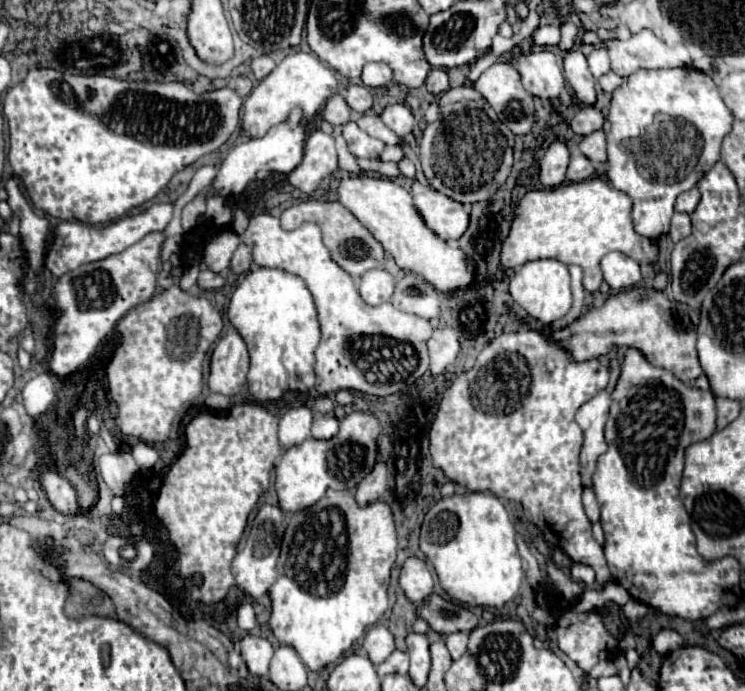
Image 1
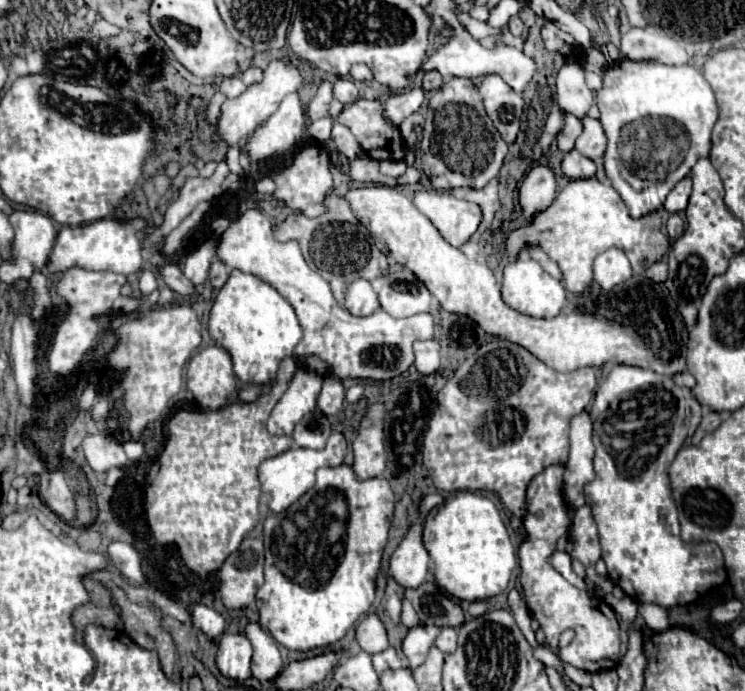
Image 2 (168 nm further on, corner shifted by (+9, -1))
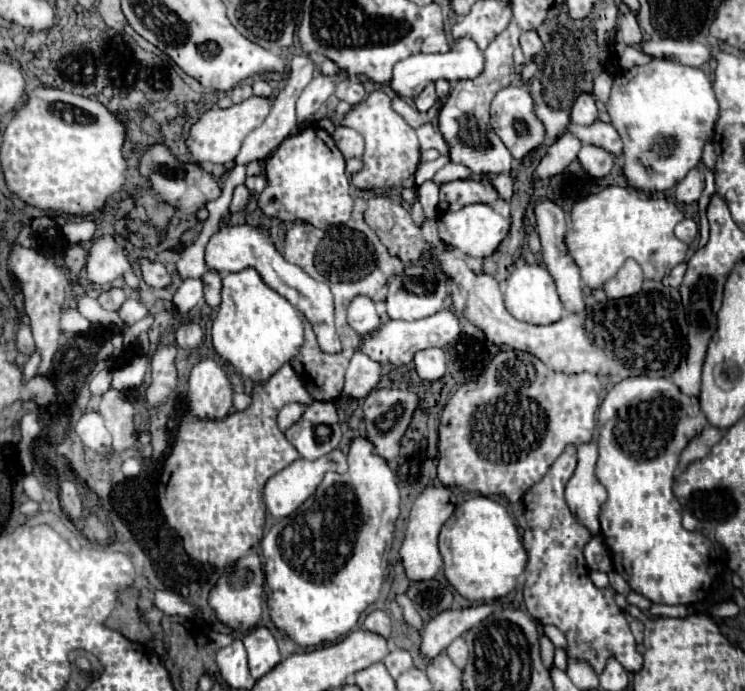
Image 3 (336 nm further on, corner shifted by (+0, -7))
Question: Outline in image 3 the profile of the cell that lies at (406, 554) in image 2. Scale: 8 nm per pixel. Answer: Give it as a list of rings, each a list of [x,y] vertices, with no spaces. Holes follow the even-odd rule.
[[[439,486],[439,488],[425,488],[423,494],[415,500],[411,514],[409,514],[409,522],[407,522],[407,534],[401,546],[401,560],[405,566],[405,574],[411,582],[425,582],[425,580],[433,580],[435,574],[439,572],[439,568],[443,566],[439,548],[437,548],[437,536],[441,526],[445,524],[445,520],[453,514],[455,510],[455,496],[449,488]]]

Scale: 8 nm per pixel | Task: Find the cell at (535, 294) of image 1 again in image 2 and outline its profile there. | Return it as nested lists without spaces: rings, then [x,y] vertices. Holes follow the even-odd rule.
[[[522,256],[508,262],[504,268],[502,300],[520,314],[528,314],[534,318],[554,318],[566,304],[566,290],[562,282],[552,278],[538,262],[534,262],[528,256]]]

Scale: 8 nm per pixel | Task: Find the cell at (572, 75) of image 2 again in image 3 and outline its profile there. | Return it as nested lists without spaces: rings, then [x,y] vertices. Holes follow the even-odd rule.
[[[581,92],[571,108],[571,122],[573,124],[583,124],[589,126],[597,120],[597,106],[595,98],[589,92]]]

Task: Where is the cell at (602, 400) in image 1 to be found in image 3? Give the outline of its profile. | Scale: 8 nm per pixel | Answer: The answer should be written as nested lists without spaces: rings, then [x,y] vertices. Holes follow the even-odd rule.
[[[585,442],[577,448],[577,452],[579,452],[579,462],[575,474],[567,482],[565,500],[573,516],[579,520],[579,524],[589,528],[591,534],[599,534],[597,514],[601,504],[607,500],[607,492],[595,476],[599,448],[595,442]]]

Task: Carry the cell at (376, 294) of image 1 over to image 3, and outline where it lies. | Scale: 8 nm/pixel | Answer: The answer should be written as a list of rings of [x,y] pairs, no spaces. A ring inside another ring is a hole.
[[[357,296],[351,306],[349,306],[349,316],[347,316],[351,328],[365,336],[365,334],[371,334],[373,330],[379,328],[381,320],[379,320],[379,314],[377,314],[377,306],[371,298],[367,296]]]

